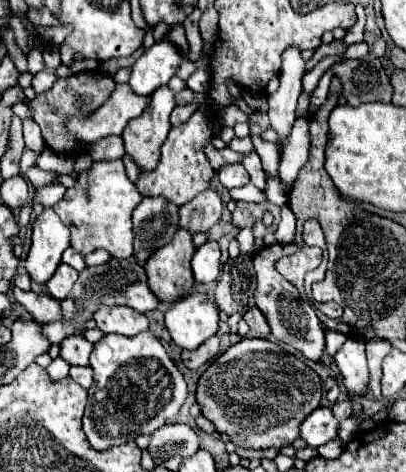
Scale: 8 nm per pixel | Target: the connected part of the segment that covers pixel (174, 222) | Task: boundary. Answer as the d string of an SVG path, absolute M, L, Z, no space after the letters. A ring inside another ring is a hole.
M143 198L133 212L135 258L145 264L147 258L165 246L179 228L179 206L167 198Z

